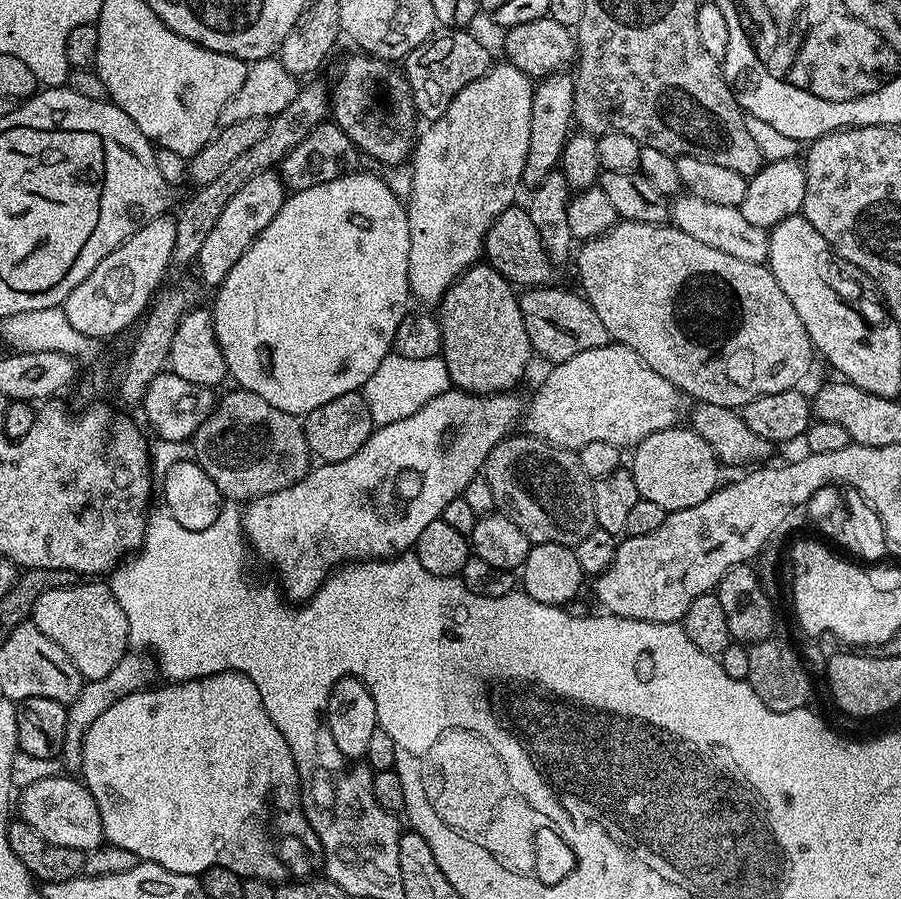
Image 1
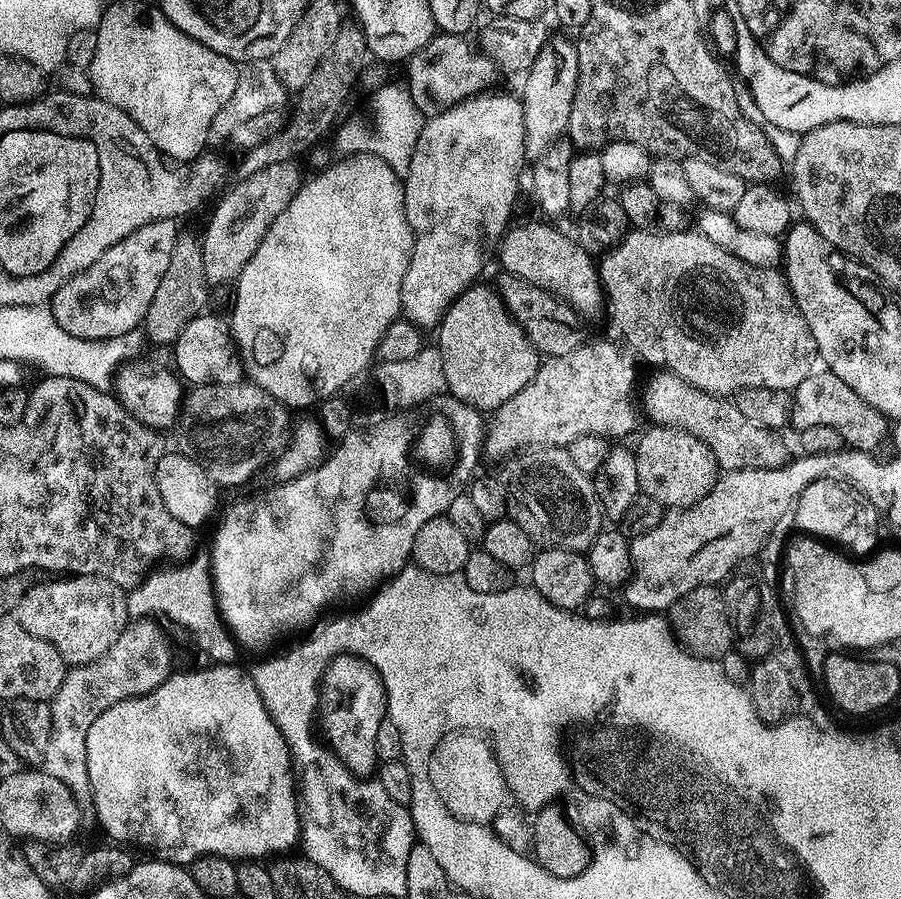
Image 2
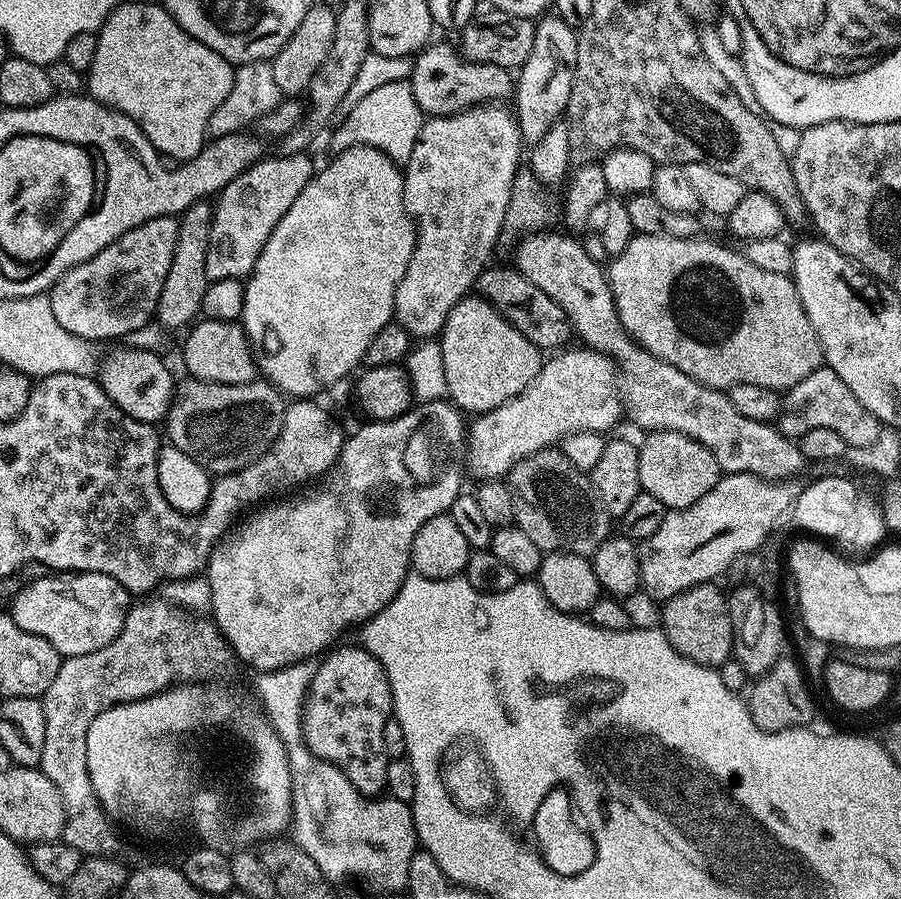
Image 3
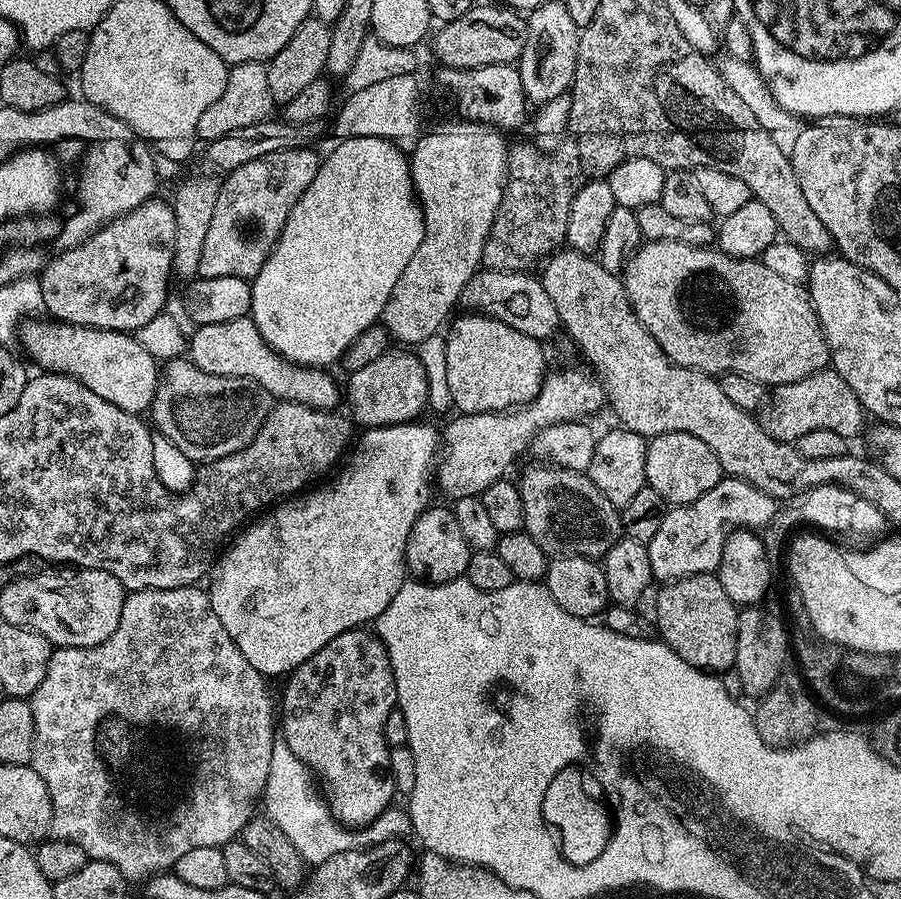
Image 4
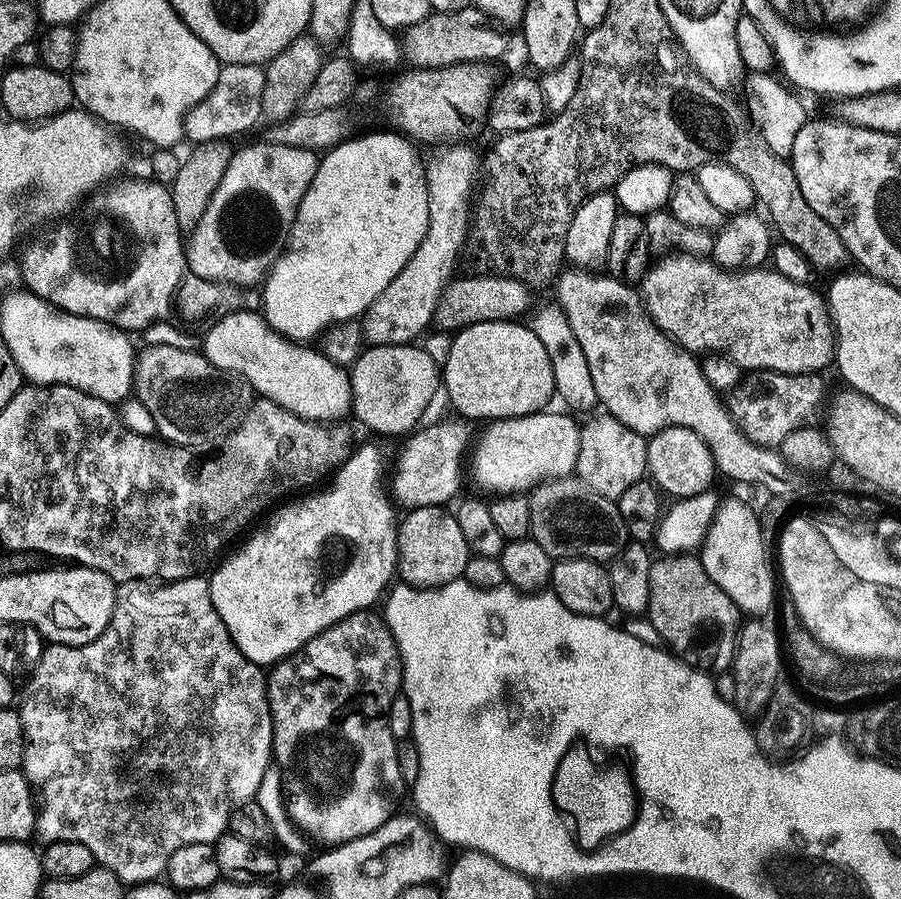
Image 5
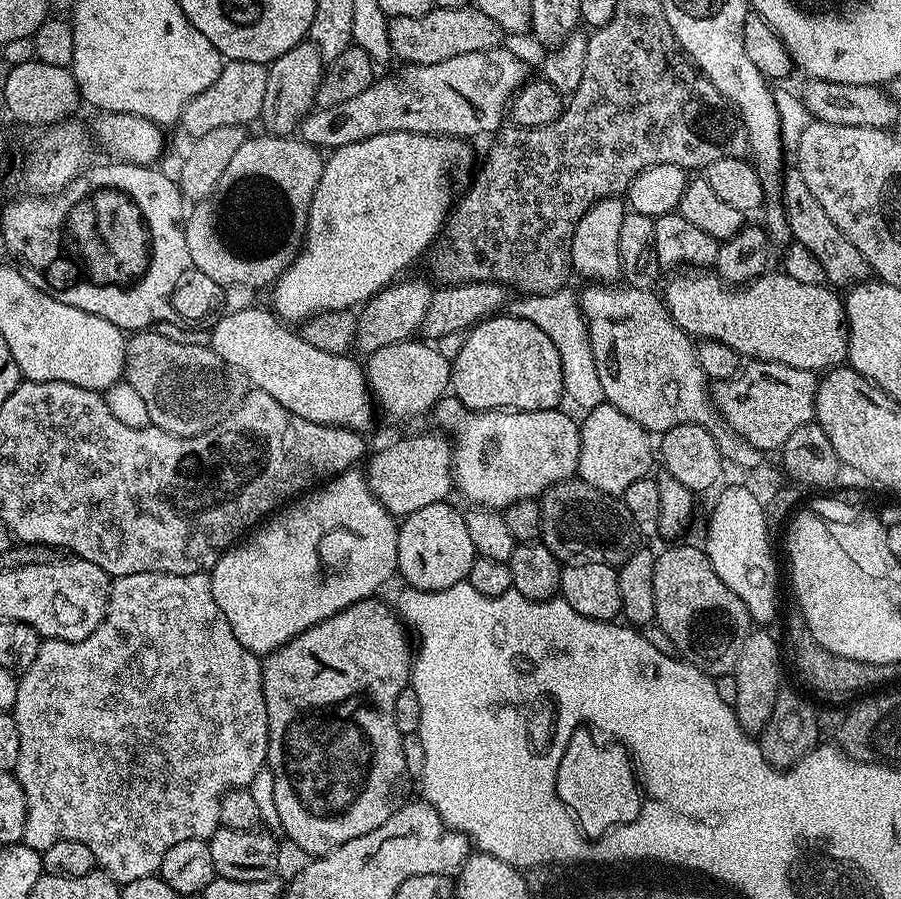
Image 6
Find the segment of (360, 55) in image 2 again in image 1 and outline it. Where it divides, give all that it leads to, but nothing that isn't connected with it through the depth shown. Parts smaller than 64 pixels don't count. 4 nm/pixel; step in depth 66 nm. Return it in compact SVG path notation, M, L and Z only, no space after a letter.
M327 83L325 85L308 84L305 88L303 85L297 91L294 102L290 102L290 106L286 106L286 110L282 110L277 116L268 120L266 135L255 146L250 146L250 150L245 150L223 174L218 174L218 178L214 178L214 182L199 185L195 189L196 193L181 206L180 213L175 213L172 264L178 266L178 264L188 264L191 260L192 263L199 261L202 245L210 235L210 230L214 230L222 210L226 210L226 202L230 202L230 198L234 198L234 194L238 194L238 190L242 190L242 186L246 186L246 182L250 182L250 178L254 178L254 174L262 174L275 169L280 161L284 160L286 154L290 150L294 150L294 146L298 146L298 142L302 142L302 138L306 138L306 134L310 134L310 130L325 123L329 116L329 85Z

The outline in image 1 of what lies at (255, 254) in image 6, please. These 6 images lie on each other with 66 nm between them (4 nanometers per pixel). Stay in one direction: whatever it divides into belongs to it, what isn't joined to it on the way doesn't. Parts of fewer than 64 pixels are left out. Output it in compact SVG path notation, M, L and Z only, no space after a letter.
M269 170L254 174L254 178L250 178L250 182L246 182L246 186L242 186L242 190L238 190L238 194L230 198L230 202L226 202L226 210L222 210L218 223L215 224L214 230L210 230L210 235L202 245L198 261L201 276L199 279L205 285L212 284L211 286L218 286L223 282L226 274L230 274L234 262L238 262L238 258L242 258L242 254L246 254L249 246L260 237L262 230L270 226L285 199L286 189L279 171Z

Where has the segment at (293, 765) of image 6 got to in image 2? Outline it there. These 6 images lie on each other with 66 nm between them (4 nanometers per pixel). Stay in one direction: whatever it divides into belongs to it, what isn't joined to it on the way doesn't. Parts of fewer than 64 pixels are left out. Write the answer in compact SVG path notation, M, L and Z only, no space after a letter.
M351 654L337 656L332 661L329 669L324 674L324 678L320 684L318 693L318 724L324 727L322 732L323 739L329 748L335 752L347 768L350 769L355 776L365 778L371 777L377 771L378 761L376 751L374 750L374 741L378 735L378 726L382 726L382 722L388 715L388 699L384 693L384 687L380 681L379 674L372 669L371 664L367 664L365 660L360 660Z

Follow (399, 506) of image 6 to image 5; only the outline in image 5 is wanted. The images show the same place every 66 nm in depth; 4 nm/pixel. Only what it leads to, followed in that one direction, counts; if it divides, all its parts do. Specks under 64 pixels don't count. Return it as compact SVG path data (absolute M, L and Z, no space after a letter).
M463 418L455 419L440 420L437 424L425 423L407 437L404 461L401 462L400 473L396 476L396 492L394 488L395 499L397 496L405 504L405 509L435 504L444 506L449 503L447 500L455 501L461 495L464 455L468 452L468 439L472 436L473 425Z

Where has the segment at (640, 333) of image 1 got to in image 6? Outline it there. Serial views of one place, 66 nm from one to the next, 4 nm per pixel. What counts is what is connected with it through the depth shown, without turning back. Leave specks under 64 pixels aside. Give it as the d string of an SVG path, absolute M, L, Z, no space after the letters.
M680 270L665 286L662 303L668 311L669 319L689 338L717 340L749 361L776 362L814 373L843 365L848 355L848 330L841 297L836 297L832 293L835 291L824 284L806 286L790 278L782 270L771 272L757 277L749 284L736 287L725 284L719 276L708 270Z

